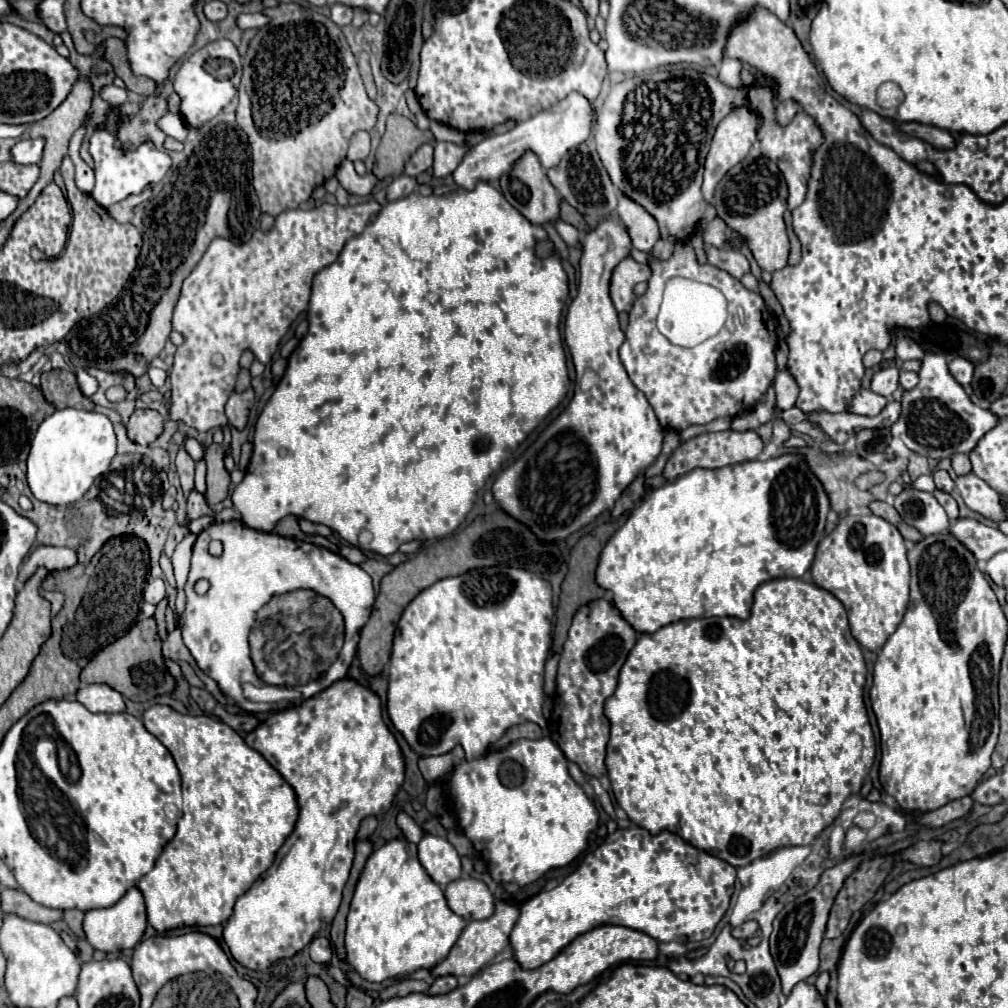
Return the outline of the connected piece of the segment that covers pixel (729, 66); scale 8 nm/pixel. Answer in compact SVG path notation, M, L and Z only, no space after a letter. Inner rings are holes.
M724 57L720 69L718 69L718 79L728 85L728 87L744 87L742 79L740 79L740 71L742 71L742 63L738 59L730 59L730 57Z

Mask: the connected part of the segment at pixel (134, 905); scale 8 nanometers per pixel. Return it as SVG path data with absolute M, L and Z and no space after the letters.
M136 887L128 889L126 895L118 903L114 903L112 907L84 911L84 921L82 921L82 929L84 929L88 943L94 949L104 951L104 953L120 953L126 949L134 949L138 945L138 941L142 939L146 925L148 925L148 921L146 921L144 897Z

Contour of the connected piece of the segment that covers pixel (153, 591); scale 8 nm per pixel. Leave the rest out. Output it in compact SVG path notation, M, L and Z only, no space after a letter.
M150 579L144 589L144 599L152 605L158 605L166 595L166 585L162 579Z

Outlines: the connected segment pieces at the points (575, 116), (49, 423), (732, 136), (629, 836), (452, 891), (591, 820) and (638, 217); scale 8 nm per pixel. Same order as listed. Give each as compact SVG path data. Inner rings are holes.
M570 93L564 101L552 105L546 111L540 111L538 115L530 117L528 121L518 123L514 129L510 129L502 135L492 135L492 137L482 139L478 145L468 149L468 153L464 155L462 163L456 167L452 177L464 189L472 189L478 181L496 181L504 173L508 173L508 169L512 169L512 165L516 165L516 161L526 151L534 151L538 155L542 167L552 169L560 163L560 159L564 157L564 153L568 149L580 145L588 139L590 125L592 125L592 105L580 93Z
M58 409L46 417L32 441L28 455L28 485L38 501L68 505L84 497L96 477L108 472L116 455L116 435L106 415L82 409Z
M738 107L732 113L728 113L716 127L716 133L710 143L710 151L706 155L706 171L704 171L704 185L702 185L702 193L704 193L706 201L712 201L714 187L724 177L724 173L748 155L752 143L756 141L756 125L758 125L758 115L754 111L750 111L748 107Z
M636 825L618 829L598 849L588 853L582 859L580 867L570 873L556 889L542 891L522 905L520 917L510 935L512 957L520 963L522 969L536 969L552 961L578 935L588 933L600 925L624 925L642 931L662 943L706 939L712 935L716 923L724 917L730 905L734 881L736 869L732 865L688 845L682 837L670 831L650 835L646 829Z
M456 879L444 889L448 907L466 921L486 919L494 913L494 897L478 879Z
M518 739L508 749L498 753L488 753L476 761L466 761L460 747L452 753L440 757L420 759L420 771L426 781L434 781L444 777L454 769L448 779L454 809L458 815L458 823L464 835L472 841L476 853L488 863L488 871L494 881L500 885L518 883L520 887L538 881L550 869L560 869L570 865L578 855L588 849L588 837L598 825L598 811L594 803L586 797L582 787L568 773L568 759L560 751L560 747L550 739Z
M620 195L618 197L618 209L616 209L620 221L628 229L628 235L632 239L632 245L644 253L650 253L654 243L660 239L658 223L656 219L644 211L644 207L636 205L632 199Z

